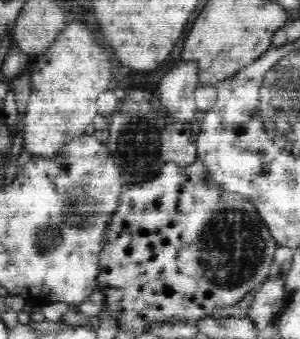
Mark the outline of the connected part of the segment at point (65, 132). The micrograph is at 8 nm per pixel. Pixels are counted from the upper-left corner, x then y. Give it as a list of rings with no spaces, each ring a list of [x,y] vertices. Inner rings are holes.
[[[73,22],[40,54],[29,56],[30,92],[25,108],[23,150],[39,157],[52,157],[67,140],[81,136],[97,116],[97,100],[111,84],[111,64],[107,52],[93,42],[93,32]],[[69,106],[69,112],[67,112]],[[69,114],[69,118],[67,118]]]

